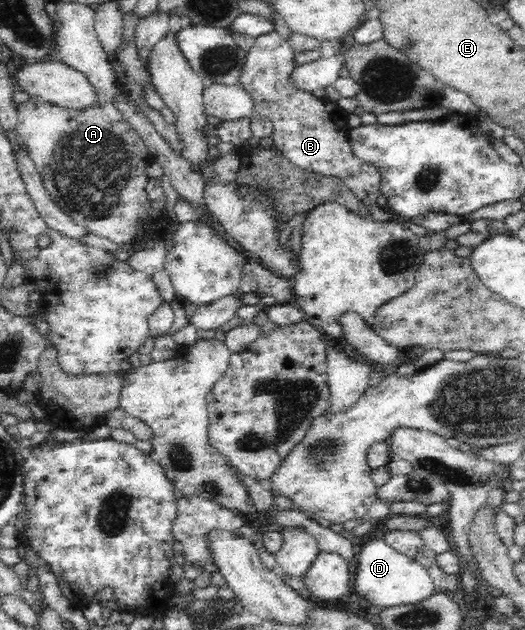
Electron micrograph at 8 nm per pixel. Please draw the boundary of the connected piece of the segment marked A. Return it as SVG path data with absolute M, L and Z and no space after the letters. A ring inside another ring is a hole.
M41 97L33 100L28 99L21 105L17 106L18 117L16 121L16 133L20 140L20 143L26 146L29 156L35 163L35 168L42 176L43 186L46 191L50 193L53 200L78 224L88 228L89 233L98 235L100 237L106 237L110 241L117 245L120 244L133 244L137 239L139 227L143 222L143 219L148 217L151 209L151 201L147 194L147 183L150 181L150 177L146 175L146 167L154 161L154 156L148 151L148 147L144 143L144 139L140 137L140 134L130 126L128 121L122 116L122 112L112 104L110 101L102 101L100 105L83 110L68 109L60 105L52 105L49 101L42 99Z

